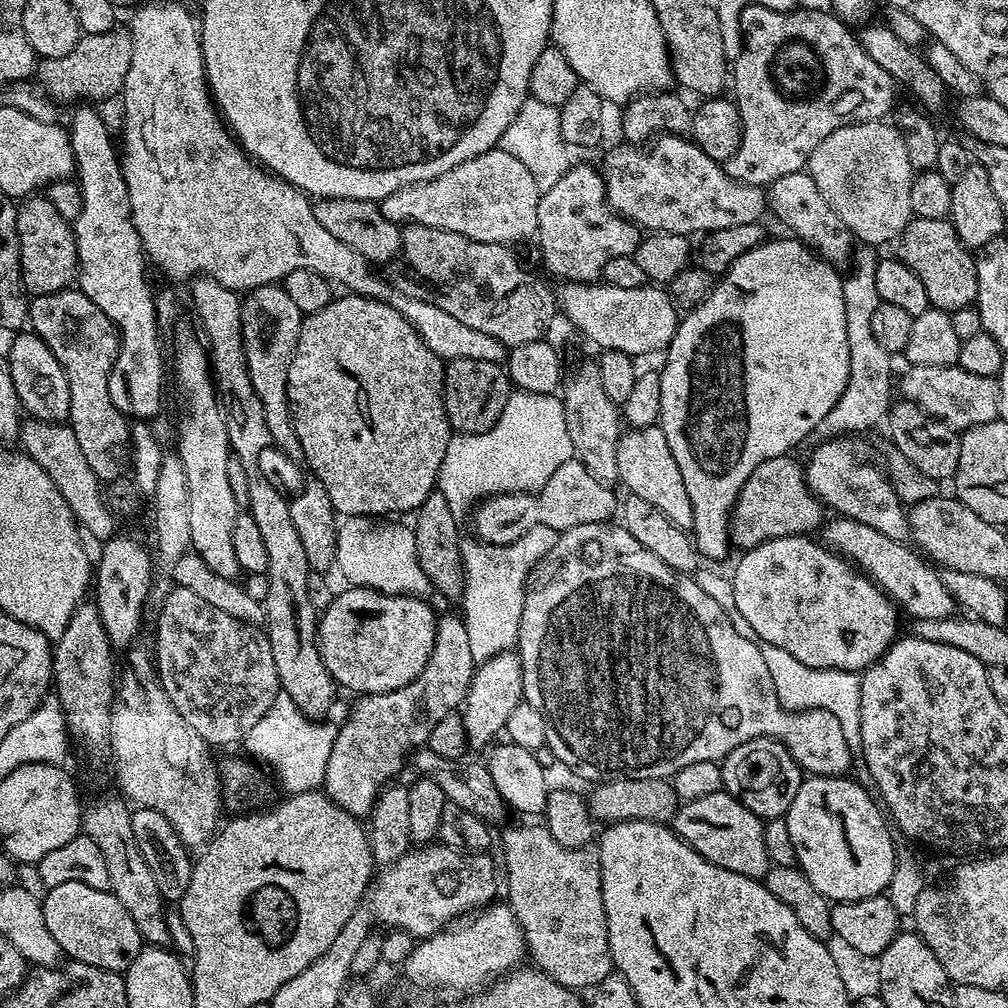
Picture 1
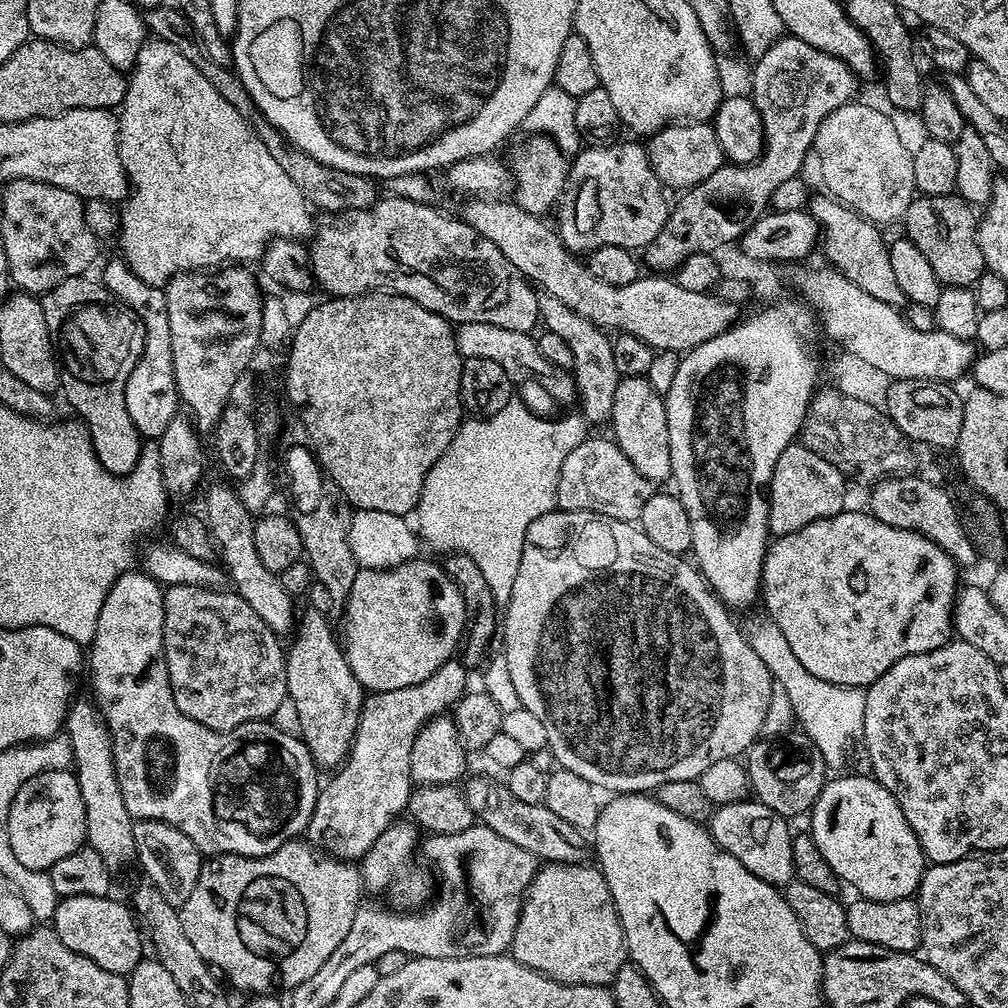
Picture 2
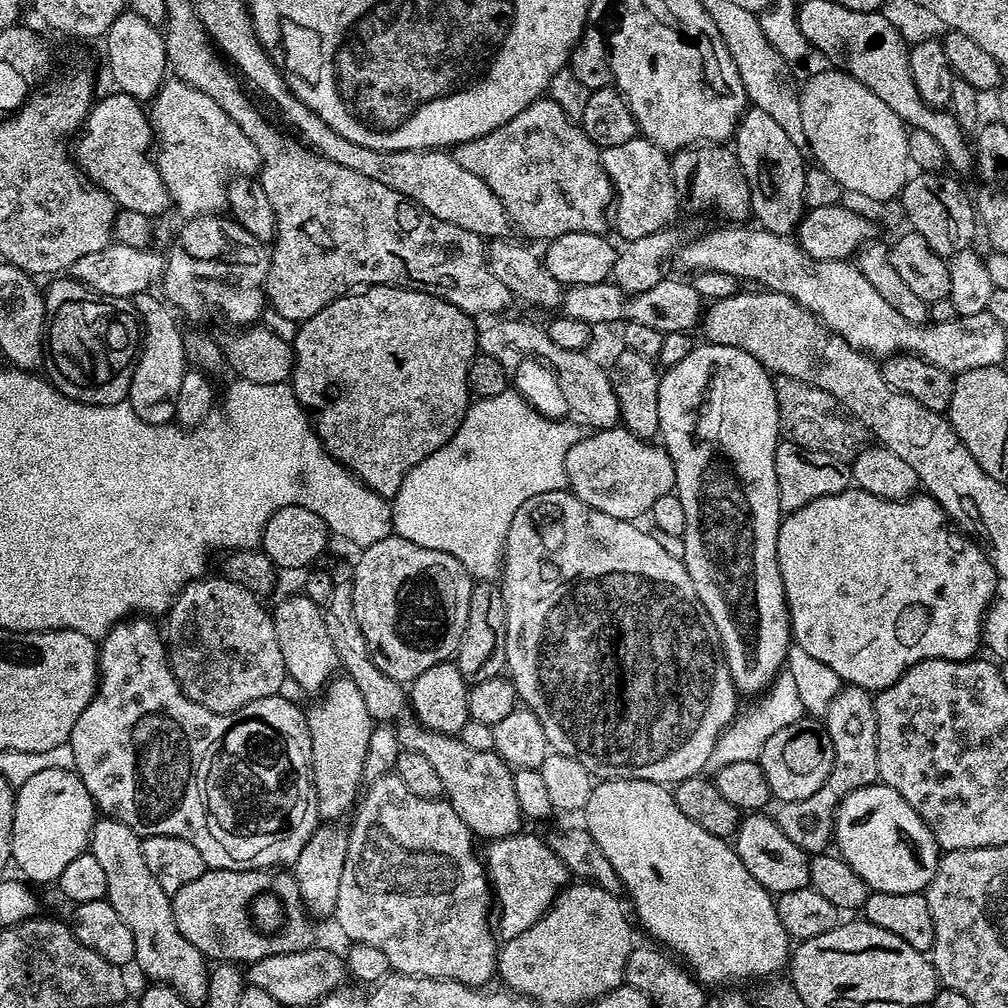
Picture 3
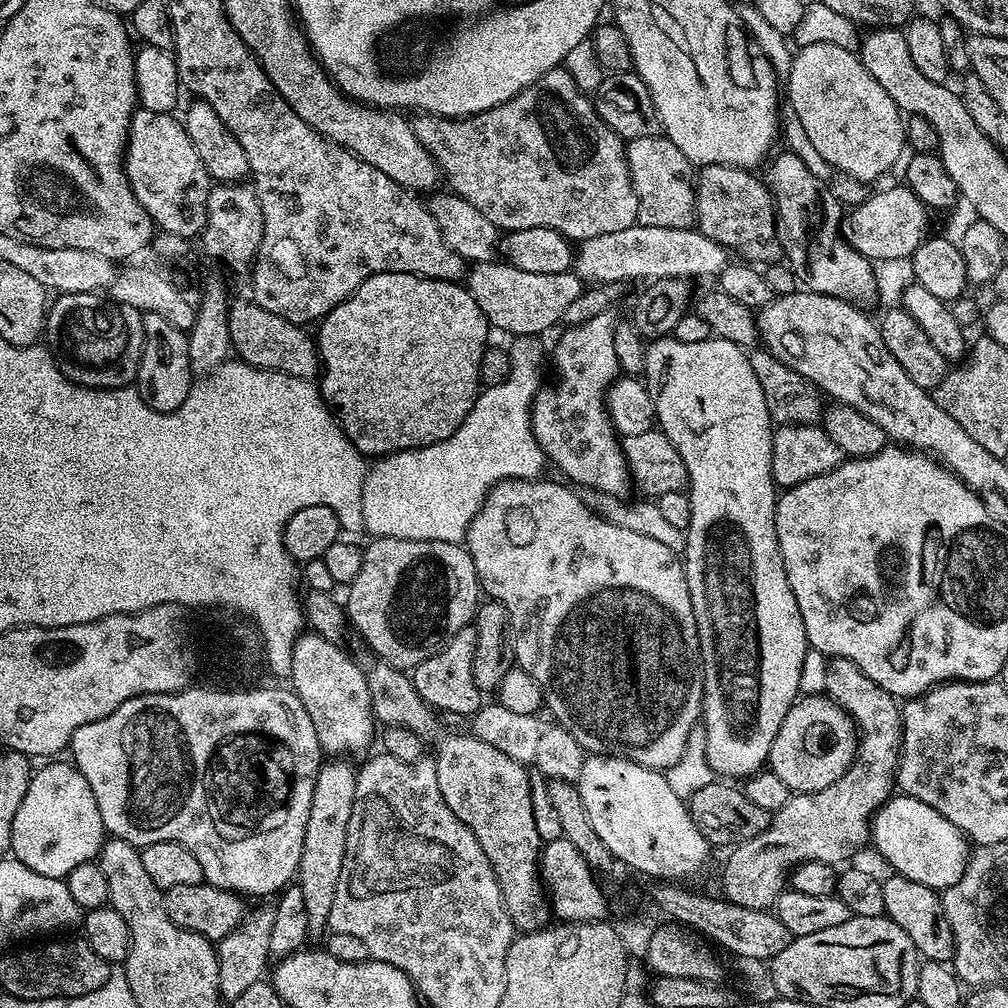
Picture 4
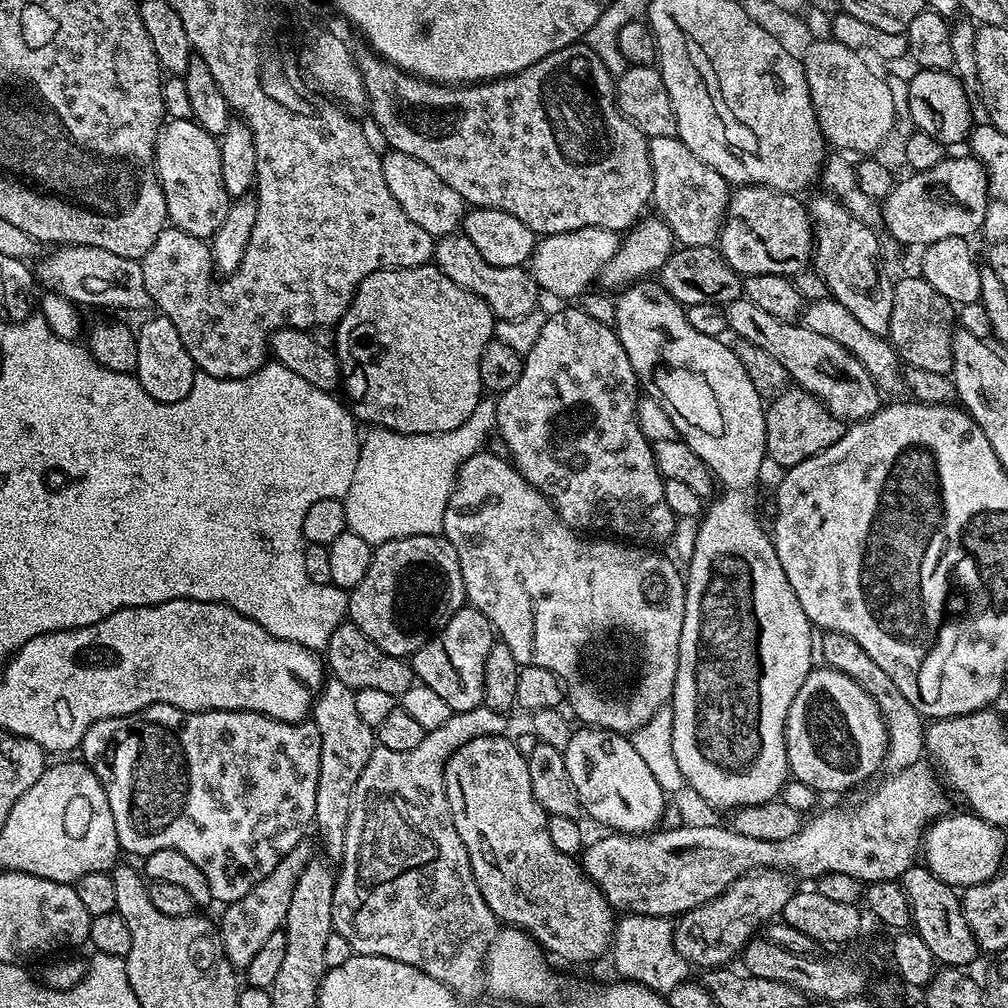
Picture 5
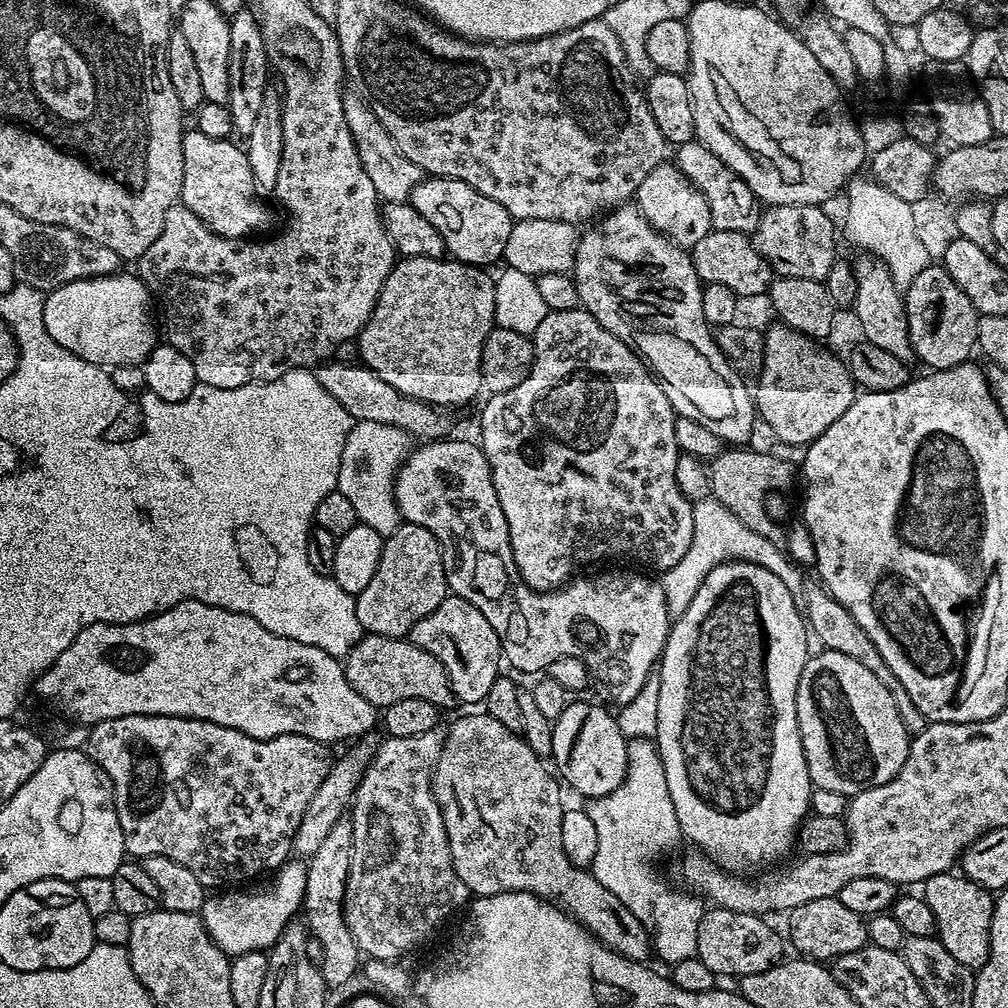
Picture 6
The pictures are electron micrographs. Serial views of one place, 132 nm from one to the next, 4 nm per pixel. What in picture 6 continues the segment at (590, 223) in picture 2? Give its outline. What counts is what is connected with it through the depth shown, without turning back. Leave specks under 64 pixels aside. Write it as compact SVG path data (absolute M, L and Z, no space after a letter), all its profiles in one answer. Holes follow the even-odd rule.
M697 139L679 145L675 152L677 170L703 194L710 206L713 229L749 234L756 231L762 211L760 199L754 190L750 190L750 186L746 186L746 182L742 182L742 178L738 178L738 174L734 174L734 170L730 170L730 166L726 166L726 162L722 162L722 158L718 158L718 154L706 150L706 146Z

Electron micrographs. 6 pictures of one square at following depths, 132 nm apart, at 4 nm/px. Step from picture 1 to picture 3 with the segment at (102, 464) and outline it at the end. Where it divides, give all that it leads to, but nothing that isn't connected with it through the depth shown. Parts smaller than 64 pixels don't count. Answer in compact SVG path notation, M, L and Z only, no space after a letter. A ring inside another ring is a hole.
M56 278L52 282L49 288L43 289L47 379L59 392L83 404L121 403L127 397L132 369L136 366L142 343L141 321L135 311L117 297L92 292L71 278Z

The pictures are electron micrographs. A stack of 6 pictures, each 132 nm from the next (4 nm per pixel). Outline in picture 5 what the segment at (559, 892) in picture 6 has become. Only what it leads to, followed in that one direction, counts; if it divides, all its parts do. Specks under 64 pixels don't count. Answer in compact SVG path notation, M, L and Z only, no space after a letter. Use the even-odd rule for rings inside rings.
M507 735L474 738L459 748L444 768L450 814L462 838L462 846L466 846L466 854L470 854L474 882L478 882L478 890L497 921L527 932L545 953L556 955L560 960L573 960L576 964L596 960L611 949L618 923L617 913L583 867L554 846L548 829L548 811L530 790L528 757L522 748L520 752L519 746L508 739Z

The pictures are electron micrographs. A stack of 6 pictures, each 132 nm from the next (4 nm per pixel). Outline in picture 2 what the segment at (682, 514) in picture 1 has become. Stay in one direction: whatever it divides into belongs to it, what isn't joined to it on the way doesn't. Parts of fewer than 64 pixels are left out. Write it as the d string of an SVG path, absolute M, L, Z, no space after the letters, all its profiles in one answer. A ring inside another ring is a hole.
M628 376L621 380L614 392L614 406L611 407L610 427L612 438L630 459L631 464L647 480L659 482L671 477L672 463L669 454L669 424L663 395L653 390L647 377Z

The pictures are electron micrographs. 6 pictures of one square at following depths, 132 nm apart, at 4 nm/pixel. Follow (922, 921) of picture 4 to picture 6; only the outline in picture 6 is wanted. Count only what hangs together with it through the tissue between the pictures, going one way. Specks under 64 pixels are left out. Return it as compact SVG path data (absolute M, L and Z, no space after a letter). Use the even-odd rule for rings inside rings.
M943 872L924 881L922 895L930 910L934 910L939 947L950 950L951 956L958 958L962 966L979 970L988 961L993 893L963 874Z

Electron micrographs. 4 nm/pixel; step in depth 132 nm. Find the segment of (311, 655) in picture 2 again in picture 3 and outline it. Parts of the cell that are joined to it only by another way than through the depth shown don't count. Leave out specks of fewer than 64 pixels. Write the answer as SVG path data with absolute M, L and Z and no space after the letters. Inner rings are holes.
M333 679L316 699L320 698L306 708L316 815L324 822L340 822L344 815L349 815L361 795L366 750L370 746L374 721L370 710L366 710L366 702L362 702L362 693L350 679Z

